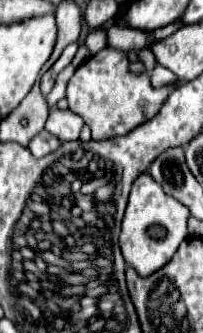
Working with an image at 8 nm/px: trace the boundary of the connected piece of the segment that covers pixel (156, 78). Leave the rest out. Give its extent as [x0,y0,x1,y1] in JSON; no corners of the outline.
[149,66,179,88]

